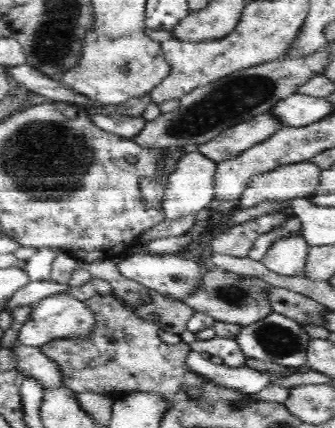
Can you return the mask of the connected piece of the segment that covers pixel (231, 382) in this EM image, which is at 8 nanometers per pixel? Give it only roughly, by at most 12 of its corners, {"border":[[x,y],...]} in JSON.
{"border":[[190,350],[186,367],[198,378],[244,394],[297,376],[309,365],[279,375],[249,366],[214,364]]}

